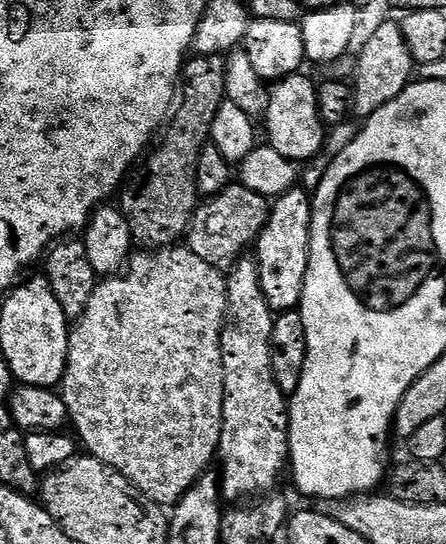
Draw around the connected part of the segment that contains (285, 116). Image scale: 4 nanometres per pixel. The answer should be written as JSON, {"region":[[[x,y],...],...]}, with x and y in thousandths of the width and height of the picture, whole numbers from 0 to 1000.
{"region":[[[682,132],[657,134],[619,151],[601,165],[603,193],[590,217],[590,244],[603,250],[601,272],[626,278],[635,292],[659,300],[693,296],[720,281],[729,267],[733,232],[720,221],[720,206],[711,189],[711,156]]]}

